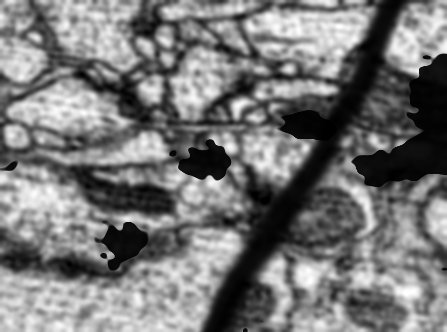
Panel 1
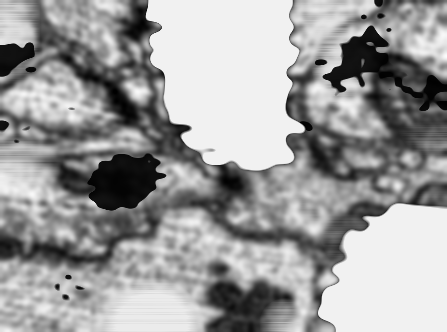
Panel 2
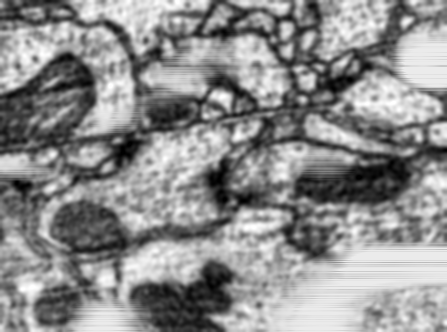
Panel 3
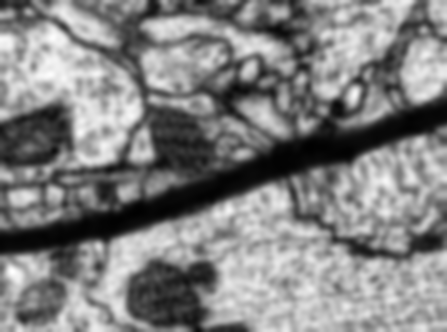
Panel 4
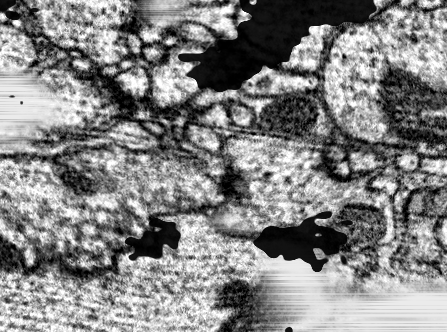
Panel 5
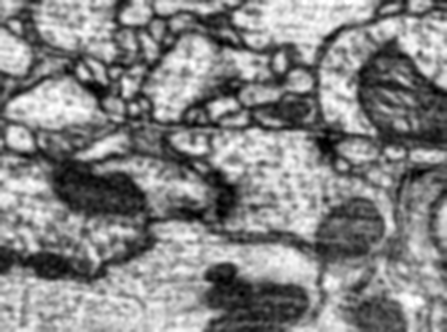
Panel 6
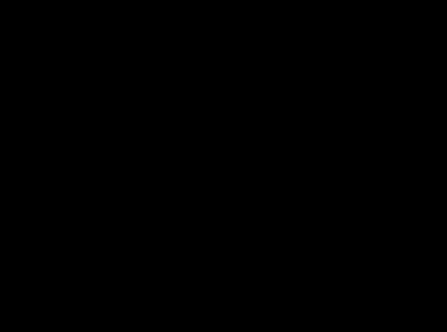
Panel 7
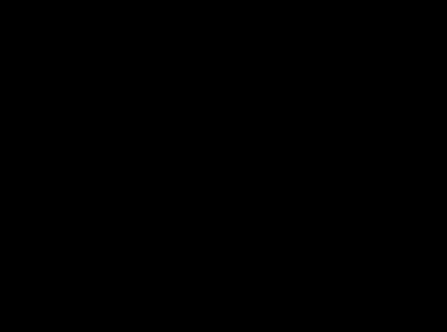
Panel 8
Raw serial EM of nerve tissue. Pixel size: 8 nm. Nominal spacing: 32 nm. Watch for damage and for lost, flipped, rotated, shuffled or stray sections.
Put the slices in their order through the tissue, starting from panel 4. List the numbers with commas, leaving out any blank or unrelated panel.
4, 5, 2, 1, 3, 6

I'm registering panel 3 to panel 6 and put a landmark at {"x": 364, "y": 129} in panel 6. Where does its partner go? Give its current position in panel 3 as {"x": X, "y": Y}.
{"x": 87, "y": 131}

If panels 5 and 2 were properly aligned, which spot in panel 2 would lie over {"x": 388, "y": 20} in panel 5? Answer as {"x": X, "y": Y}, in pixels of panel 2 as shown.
{"x": 393, "y": 12}

